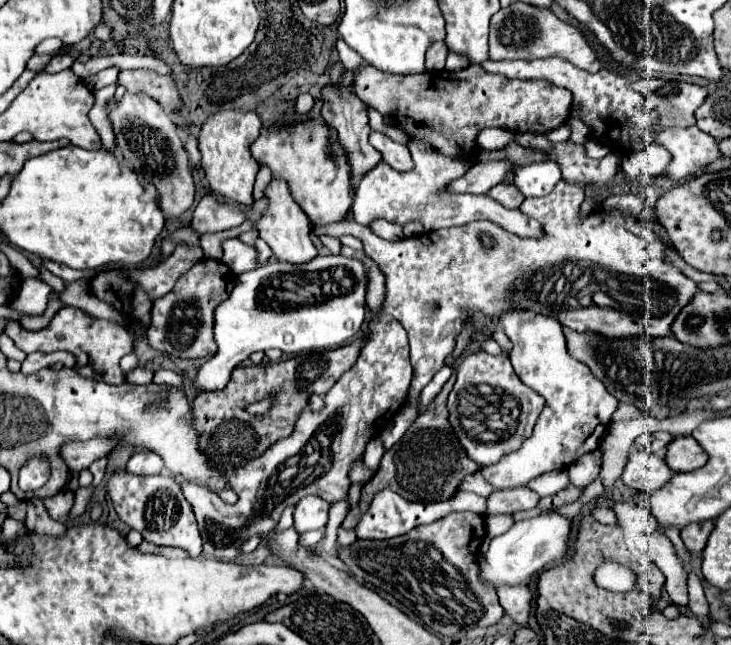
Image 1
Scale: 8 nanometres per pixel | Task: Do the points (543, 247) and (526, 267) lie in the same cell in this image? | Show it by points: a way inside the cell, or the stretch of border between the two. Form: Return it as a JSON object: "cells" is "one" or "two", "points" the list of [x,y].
{"cells":"one","points":[[532,254]]}

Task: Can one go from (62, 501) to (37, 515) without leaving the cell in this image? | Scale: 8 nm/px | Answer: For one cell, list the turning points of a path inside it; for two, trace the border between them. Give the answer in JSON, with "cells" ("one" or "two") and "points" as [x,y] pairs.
{"cells":"two","points":[[44,500],[46,509],[48,510],[48,513],[50,514],[50,517],[52,517],[52,519],[61,522],[66,521]]}

